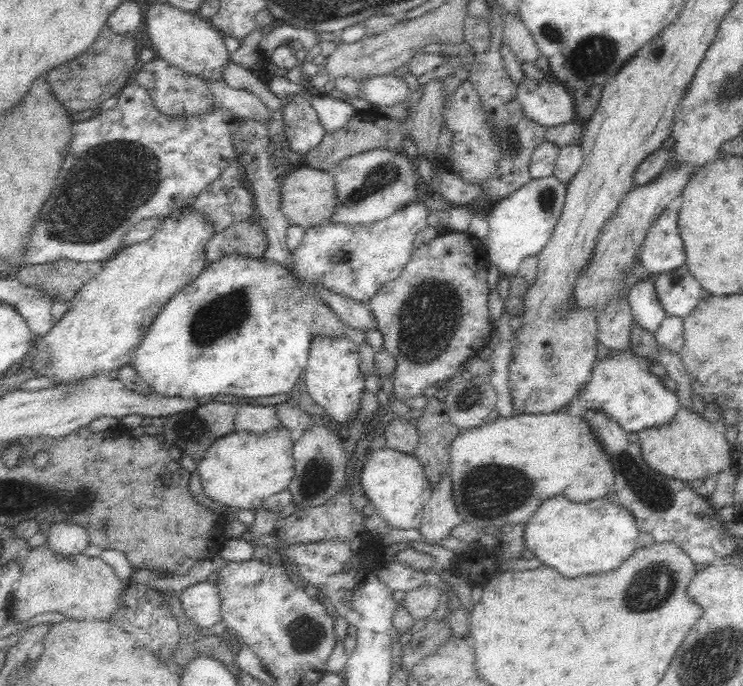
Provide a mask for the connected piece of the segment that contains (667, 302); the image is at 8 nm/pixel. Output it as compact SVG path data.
M684 264L654 277L654 288L666 316L686 318L698 306L702 288Z

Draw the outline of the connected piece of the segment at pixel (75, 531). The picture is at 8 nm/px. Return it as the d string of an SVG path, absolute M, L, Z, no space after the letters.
M61 522L51 525L46 547L60 557L82 554L89 545L89 536L82 525Z

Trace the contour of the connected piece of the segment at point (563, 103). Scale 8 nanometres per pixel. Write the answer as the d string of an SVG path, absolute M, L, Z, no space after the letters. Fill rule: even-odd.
M524 77L517 86L517 100L524 115L546 128L562 126L573 122L575 109L572 92L551 77L535 82Z

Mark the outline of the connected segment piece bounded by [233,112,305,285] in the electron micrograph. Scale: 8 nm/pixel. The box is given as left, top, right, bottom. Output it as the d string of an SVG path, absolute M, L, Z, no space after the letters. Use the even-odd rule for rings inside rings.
M272 113L270 124L260 124L259 122L246 119L242 126L233 134L234 149L237 155L242 155L242 170L244 177L252 180L254 189L253 199L256 210L256 223L261 227L266 235L266 249L262 257L266 261L272 261L286 269L294 279L304 285L305 282L295 267L293 253L286 247L286 233L289 222L280 211L280 191L282 180L293 170L304 166L304 156L291 152L288 140L283 130L283 115Z

